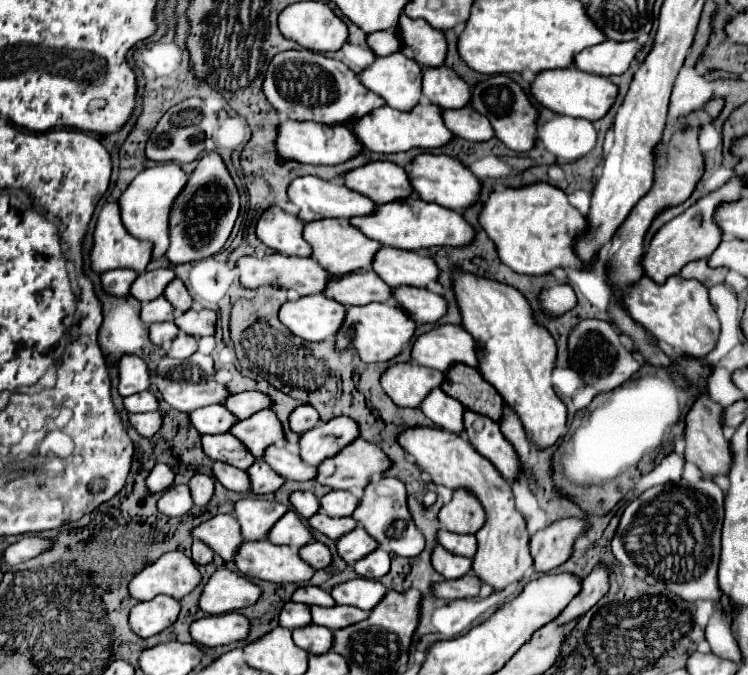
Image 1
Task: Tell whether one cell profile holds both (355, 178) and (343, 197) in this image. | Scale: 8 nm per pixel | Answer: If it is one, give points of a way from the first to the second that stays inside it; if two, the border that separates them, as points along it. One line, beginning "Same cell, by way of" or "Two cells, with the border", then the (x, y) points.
Two cells, with the border (334, 181), (337, 184), (345, 185), (356, 193), (364, 194), (376, 205)

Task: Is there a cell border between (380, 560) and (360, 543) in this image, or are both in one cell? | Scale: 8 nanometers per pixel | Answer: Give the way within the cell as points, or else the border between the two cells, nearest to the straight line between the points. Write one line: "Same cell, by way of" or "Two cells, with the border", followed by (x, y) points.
Two cells, with the border (352, 566), (362, 557), (367, 557), (368, 553), (372, 553), (379, 546)

